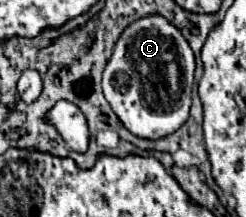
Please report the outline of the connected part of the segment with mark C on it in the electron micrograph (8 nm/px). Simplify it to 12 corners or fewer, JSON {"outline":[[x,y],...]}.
{"outline":[[164,16],[128,24],[104,98],[140,138],[190,112],[194,52]]}

